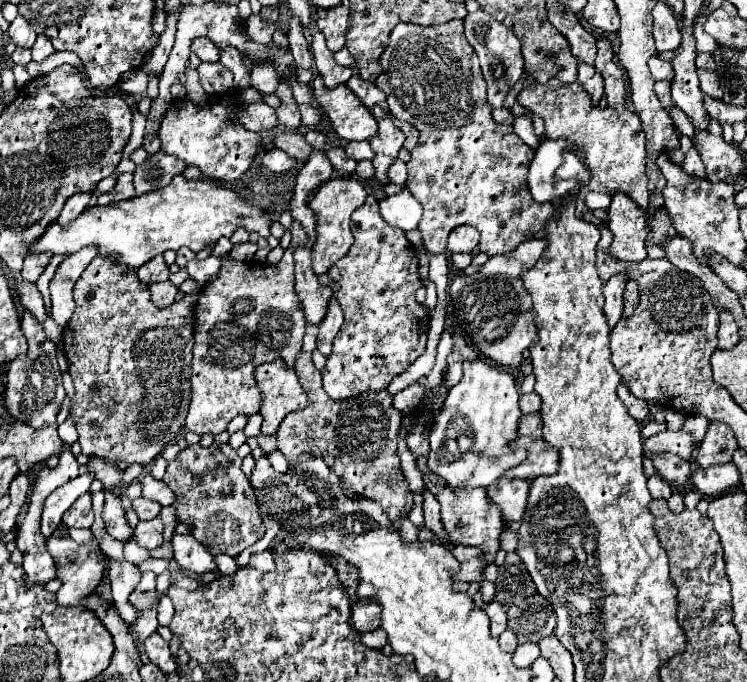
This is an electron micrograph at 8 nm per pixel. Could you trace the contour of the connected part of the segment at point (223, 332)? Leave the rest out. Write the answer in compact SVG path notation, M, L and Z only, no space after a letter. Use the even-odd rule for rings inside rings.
M292 224L292 246L284 252L284 258L276 264L276 266L268 266L268 264L260 264L260 262L234 262L230 256L224 256L224 266L218 274L218 278L210 280L202 290L200 290L200 298L198 298L198 304L196 304L196 310L194 310L194 360L192 360L192 372L190 372L190 382L192 388L192 402L189 404L189 410L186 417L186 428L190 432L196 432L196 434L220 434L226 430L228 422L238 416L238 414L246 414L246 416L252 416L260 410L262 406L262 396L260 396L260 390L258 386L254 384L254 370L256 366L264 364L264 362L272 362L276 358L282 358L286 362L294 362L296 354L300 352L302 348L302 338L304 338L304 328L306 328L306 316L300 308L300 300L296 296L296 290L294 290L294 250L302 244L304 246L304 230L300 224Z

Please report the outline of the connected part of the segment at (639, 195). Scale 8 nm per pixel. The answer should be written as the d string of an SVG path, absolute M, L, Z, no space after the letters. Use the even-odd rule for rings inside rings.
M552 78L548 84L534 84L530 88L524 88L516 96L518 104L532 110L536 116L540 116L546 124L546 136L556 138L570 138L580 144L586 152L586 164L588 170L594 172L590 182L586 182L578 196L584 198L586 192L624 192L628 194L638 206L644 210L648 208L648 178L644 174L646 164L646 140L640 126L640 118L632 110L618 112L610 106L604 110L592 104L592 98L588 92L574 82L572 88L558 78Z

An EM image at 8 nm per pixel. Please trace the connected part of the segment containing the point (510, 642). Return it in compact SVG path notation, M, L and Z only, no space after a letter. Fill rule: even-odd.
M506 630L506 632L500 636L500 646L502 646L502 650L506 650L506 652L514 652L516 646L518 646L516 634L514 634L512 630Z

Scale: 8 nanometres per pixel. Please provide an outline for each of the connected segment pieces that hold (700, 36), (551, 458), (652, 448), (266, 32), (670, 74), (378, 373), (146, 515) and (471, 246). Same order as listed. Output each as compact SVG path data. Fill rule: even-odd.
M701 15L698 18L697 24L694 28L694 37L696 39L696 50L697 52L707 52L710 54L713 54L719 44L716 42L716 40L707 34L702 25L704 25L706 21L707 15Z
M519 436L514 442L518 447L527 451L526 462L522 462L516 468L510 468L506 472L506 478L536 478L536 476L548 476L558 472L558 452L548 446L542 440L534 440L525 446L526 436ZM544 446L544 448L542 448Z
M664 430L648 440L644 440L644 456L652 458L656 454L664 454L664 452L672 452L676 456L684 456L684 460L690 458L690 454L694 452L694 438L690 432L686 430Z
M252 14L252 16L246 20L246 34L248 34L248 38L254 40L254 42L260 42L260 44L272 42L274 30L276 30L276 26L274 26L274 24L268 24L260 14Z
M654 54L650 60L648 60L648 66L650 66L650 72L654 76L654 80L672 80L674 78L674 68L670 62L662 60L658 54Z
M372 194L352 214L352 232L354 246L328 272L340 284L336 298L344 312L342 330L322 370L324 390L332 400L346 400L368 390L386 390L392 378L422 356L430 324L428 310L414 300L414 292L422 288L416 250L404 230L384 222Z
M136 498L136 500L132 502L132 506L134 506L134 510L136 510L136 514L138 514L140 520L156 518L156 516L160 514L160 510L162 510L160 504L150 502L150 500L144 500L144 498Z
M458 226L450 232L448 252L474 252L480 240L480 232L472 226Z

